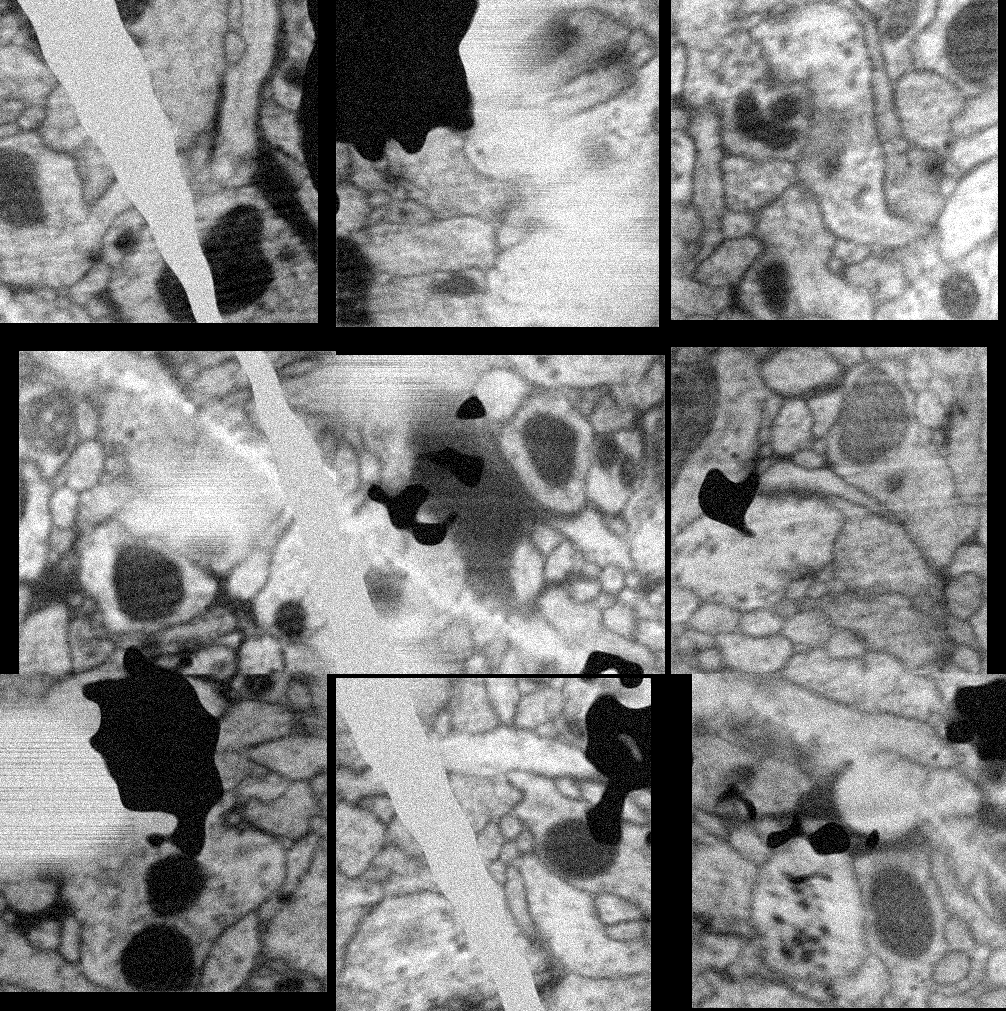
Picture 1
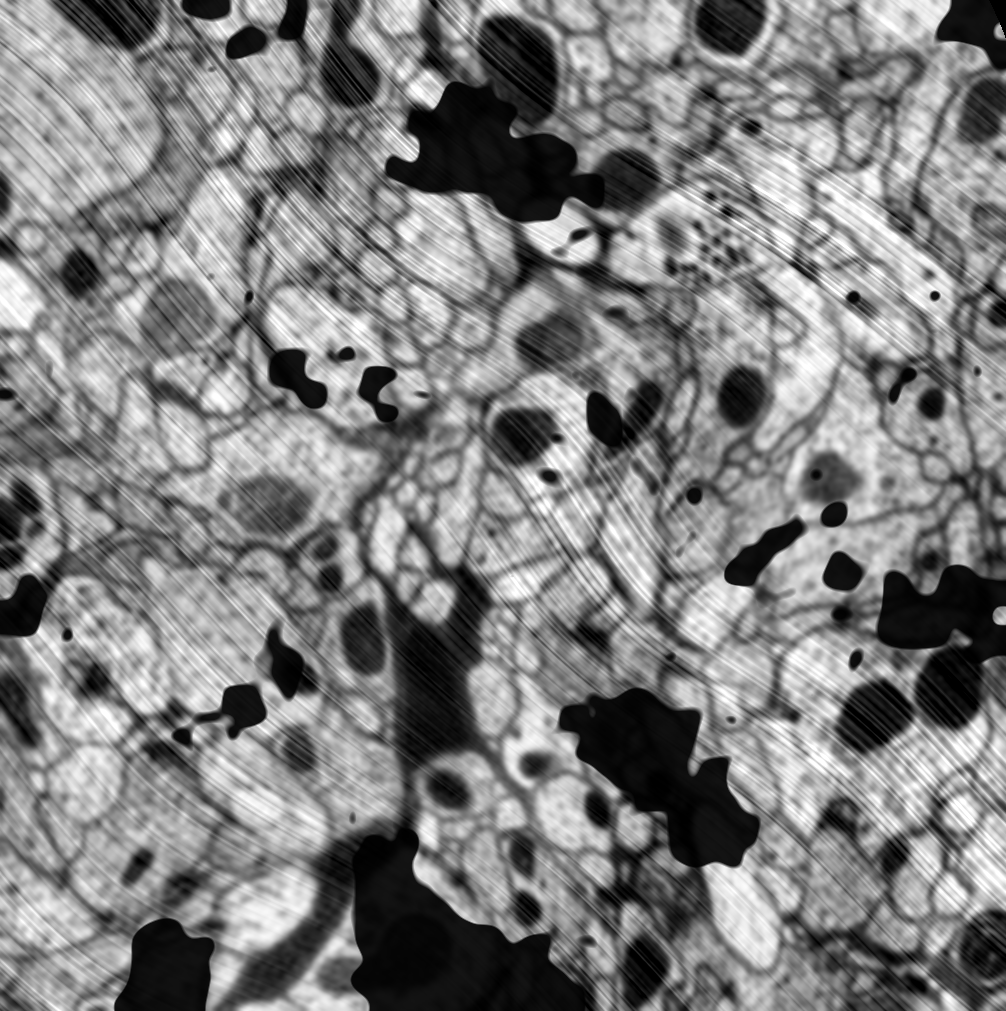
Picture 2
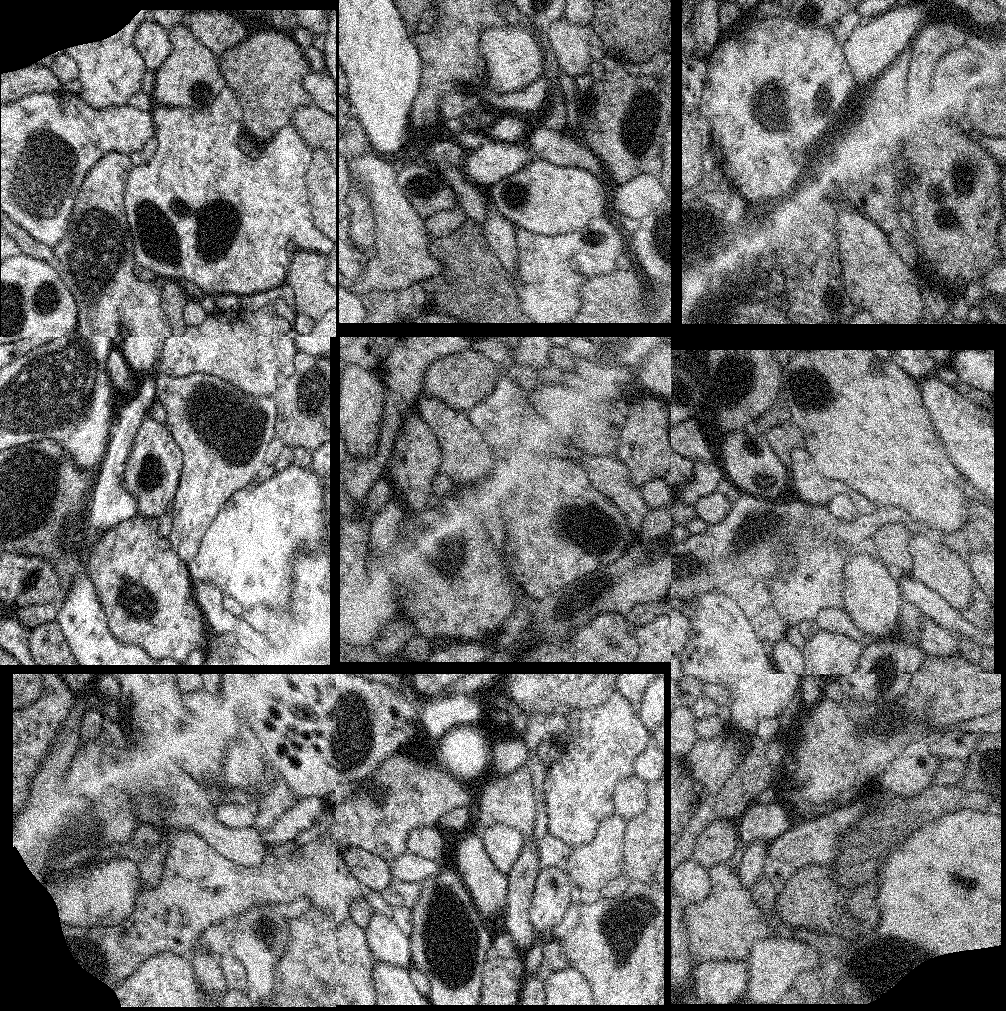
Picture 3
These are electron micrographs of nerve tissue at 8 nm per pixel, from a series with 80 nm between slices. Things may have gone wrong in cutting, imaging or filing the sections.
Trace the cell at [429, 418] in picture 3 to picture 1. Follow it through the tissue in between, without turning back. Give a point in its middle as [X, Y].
[534, 709]

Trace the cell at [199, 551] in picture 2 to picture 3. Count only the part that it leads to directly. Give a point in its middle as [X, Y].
[892, 543]

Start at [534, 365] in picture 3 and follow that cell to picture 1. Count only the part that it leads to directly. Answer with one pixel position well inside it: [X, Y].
[458, 642]

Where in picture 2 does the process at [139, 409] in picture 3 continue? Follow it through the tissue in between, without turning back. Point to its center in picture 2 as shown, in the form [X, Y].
[854, 201]

